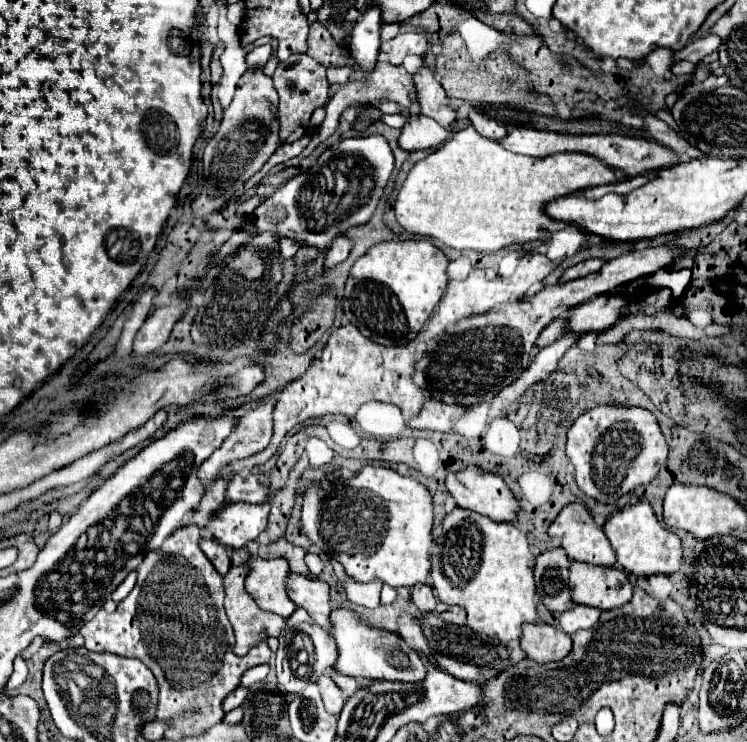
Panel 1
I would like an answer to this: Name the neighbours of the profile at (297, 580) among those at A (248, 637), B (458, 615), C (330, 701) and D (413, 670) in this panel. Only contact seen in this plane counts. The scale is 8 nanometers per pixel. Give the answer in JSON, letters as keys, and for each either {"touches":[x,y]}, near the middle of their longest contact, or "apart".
{"A":"apart","B":"apart","C":"apart","D":{"touches":[329,619]}}

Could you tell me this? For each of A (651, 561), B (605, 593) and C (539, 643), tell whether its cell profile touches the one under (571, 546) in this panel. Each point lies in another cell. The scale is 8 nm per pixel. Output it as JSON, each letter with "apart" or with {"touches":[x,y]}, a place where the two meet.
{"A":{"touches":[610,544]},"B":{"touches":[592,564]},"C":"apart"}

